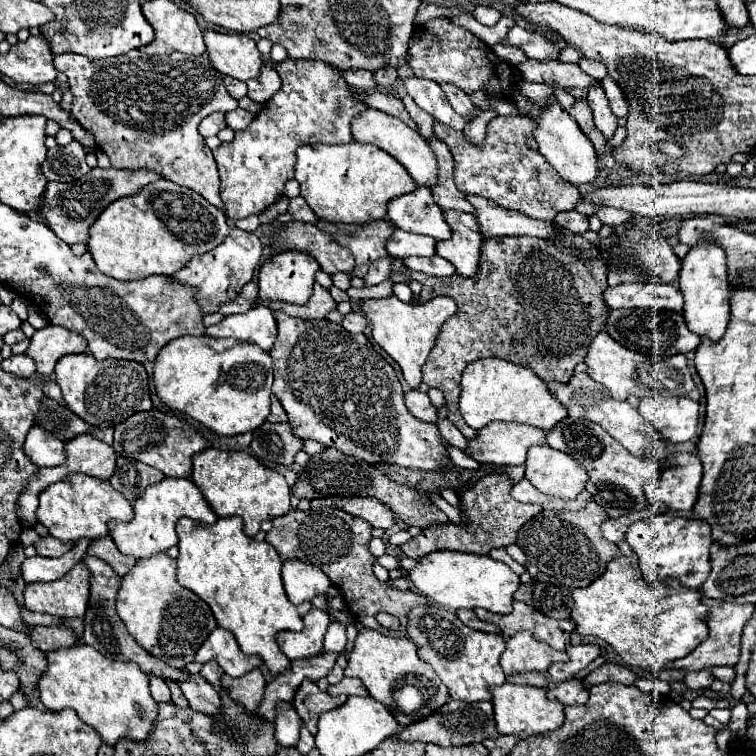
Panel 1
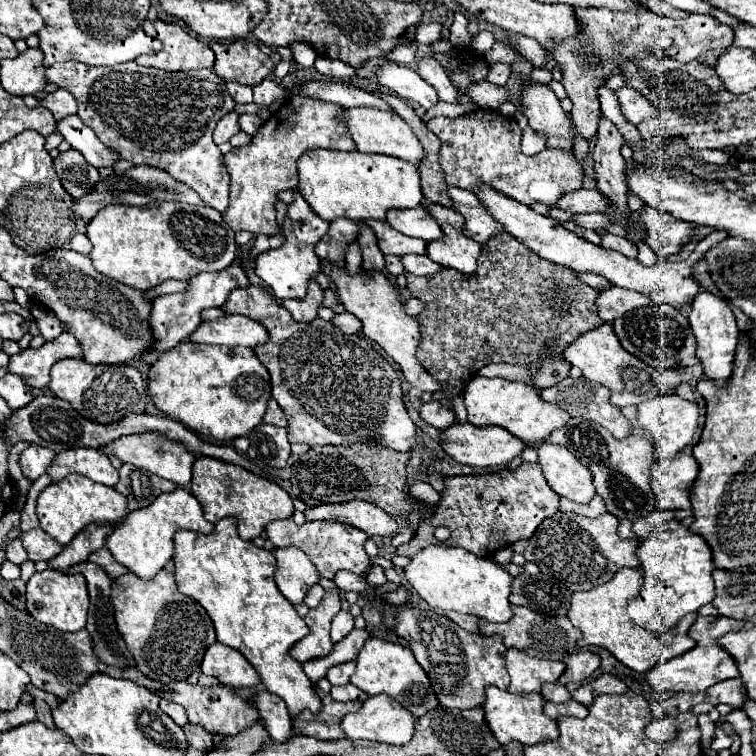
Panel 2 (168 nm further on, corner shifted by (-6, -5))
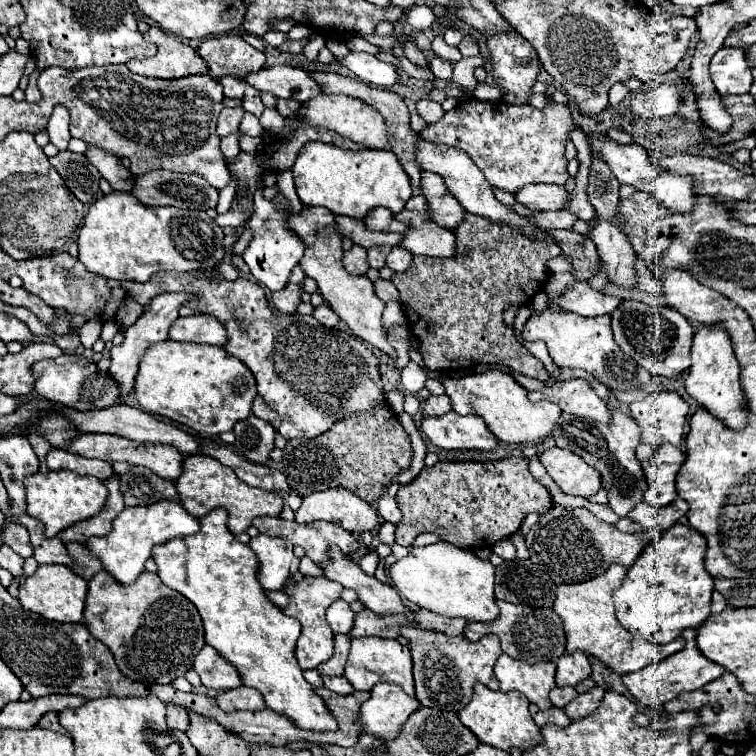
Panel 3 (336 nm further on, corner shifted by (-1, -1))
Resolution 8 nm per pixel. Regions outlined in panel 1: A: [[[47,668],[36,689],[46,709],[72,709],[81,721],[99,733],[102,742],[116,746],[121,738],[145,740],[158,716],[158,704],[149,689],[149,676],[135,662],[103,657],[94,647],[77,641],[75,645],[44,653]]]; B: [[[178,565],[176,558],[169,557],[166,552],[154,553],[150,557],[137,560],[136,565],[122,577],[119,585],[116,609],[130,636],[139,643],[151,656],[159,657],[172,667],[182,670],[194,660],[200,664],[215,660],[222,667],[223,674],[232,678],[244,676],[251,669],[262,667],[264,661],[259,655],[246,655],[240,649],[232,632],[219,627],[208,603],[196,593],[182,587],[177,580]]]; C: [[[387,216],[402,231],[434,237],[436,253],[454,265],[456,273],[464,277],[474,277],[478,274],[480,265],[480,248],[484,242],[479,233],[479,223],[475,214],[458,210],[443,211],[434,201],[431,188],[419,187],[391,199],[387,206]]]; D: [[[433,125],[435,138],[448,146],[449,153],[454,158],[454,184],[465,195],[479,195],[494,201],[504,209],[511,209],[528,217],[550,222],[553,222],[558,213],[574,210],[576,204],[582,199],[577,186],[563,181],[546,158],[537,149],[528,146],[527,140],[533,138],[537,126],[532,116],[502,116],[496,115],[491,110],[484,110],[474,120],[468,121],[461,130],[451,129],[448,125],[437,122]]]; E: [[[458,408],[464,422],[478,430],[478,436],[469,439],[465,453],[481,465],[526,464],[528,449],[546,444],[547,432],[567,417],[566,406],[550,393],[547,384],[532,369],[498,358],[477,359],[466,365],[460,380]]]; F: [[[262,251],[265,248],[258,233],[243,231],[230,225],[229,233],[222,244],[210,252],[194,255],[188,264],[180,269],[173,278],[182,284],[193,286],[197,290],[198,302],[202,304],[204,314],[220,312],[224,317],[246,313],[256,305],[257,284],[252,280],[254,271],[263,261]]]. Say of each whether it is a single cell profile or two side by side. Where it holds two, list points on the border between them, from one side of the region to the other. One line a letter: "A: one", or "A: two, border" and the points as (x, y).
A: one
B: two, border (218, 627), (197, 648), (194, 655), (195, 659)
C: two, border (444, 211), (443, 214), (449, 226), (450, 236), (447, 239), (436, 242)
D: two, border (496, 115), (487, 124), (485, 138), (479, 145), (470, 142), (463, 135), (461, 129)
E: two, border (478, 430), (493, 421), (510, 421), (530, 424), (547, 431)
F: two, border (251, 280), (240, 290), (234, 299), (226, 300), (218, 308), (219, 311)

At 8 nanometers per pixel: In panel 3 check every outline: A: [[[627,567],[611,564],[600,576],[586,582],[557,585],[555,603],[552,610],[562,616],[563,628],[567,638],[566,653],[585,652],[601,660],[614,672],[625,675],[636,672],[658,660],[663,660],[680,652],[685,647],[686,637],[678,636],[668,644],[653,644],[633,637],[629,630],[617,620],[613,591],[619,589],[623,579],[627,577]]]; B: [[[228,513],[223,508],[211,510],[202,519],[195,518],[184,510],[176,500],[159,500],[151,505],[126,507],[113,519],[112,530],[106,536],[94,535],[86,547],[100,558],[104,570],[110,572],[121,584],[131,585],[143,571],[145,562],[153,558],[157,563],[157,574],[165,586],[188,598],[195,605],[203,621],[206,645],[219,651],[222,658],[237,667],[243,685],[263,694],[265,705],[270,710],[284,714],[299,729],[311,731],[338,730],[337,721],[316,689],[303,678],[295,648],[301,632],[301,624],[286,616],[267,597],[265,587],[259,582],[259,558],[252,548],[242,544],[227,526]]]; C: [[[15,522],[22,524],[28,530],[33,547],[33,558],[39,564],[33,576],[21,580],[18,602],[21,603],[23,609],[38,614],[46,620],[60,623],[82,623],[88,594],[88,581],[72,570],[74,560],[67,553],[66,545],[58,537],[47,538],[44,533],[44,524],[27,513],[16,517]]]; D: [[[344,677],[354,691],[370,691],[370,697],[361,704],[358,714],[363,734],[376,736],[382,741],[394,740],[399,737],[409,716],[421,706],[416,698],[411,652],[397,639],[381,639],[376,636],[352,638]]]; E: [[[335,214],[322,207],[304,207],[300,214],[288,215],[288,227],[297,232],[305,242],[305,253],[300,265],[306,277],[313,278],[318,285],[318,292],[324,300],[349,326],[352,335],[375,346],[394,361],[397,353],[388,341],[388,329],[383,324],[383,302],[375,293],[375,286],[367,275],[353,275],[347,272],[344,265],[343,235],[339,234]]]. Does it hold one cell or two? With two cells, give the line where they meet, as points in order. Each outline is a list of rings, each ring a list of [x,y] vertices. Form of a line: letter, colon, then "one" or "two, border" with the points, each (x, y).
A: one
B: two, border (199, 519), (198, 530), (194, 533), (179, 535), (158, 543), (151, 550), (152, 557)
C: two, border (39, 565), (62, 563), (68, 564), (71, 567)
D: two, border (369, 690), (377, 683), (387, 681), (395, 683), (408, 695), (415, 697)
E: one

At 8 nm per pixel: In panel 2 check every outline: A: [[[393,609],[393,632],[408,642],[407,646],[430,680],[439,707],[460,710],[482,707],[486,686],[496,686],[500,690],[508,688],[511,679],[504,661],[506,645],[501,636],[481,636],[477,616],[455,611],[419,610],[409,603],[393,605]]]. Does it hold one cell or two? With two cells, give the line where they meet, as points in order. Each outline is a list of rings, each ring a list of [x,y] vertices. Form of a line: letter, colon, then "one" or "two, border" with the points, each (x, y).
A: two, border (444, 614), (467, 631), (478, 633)

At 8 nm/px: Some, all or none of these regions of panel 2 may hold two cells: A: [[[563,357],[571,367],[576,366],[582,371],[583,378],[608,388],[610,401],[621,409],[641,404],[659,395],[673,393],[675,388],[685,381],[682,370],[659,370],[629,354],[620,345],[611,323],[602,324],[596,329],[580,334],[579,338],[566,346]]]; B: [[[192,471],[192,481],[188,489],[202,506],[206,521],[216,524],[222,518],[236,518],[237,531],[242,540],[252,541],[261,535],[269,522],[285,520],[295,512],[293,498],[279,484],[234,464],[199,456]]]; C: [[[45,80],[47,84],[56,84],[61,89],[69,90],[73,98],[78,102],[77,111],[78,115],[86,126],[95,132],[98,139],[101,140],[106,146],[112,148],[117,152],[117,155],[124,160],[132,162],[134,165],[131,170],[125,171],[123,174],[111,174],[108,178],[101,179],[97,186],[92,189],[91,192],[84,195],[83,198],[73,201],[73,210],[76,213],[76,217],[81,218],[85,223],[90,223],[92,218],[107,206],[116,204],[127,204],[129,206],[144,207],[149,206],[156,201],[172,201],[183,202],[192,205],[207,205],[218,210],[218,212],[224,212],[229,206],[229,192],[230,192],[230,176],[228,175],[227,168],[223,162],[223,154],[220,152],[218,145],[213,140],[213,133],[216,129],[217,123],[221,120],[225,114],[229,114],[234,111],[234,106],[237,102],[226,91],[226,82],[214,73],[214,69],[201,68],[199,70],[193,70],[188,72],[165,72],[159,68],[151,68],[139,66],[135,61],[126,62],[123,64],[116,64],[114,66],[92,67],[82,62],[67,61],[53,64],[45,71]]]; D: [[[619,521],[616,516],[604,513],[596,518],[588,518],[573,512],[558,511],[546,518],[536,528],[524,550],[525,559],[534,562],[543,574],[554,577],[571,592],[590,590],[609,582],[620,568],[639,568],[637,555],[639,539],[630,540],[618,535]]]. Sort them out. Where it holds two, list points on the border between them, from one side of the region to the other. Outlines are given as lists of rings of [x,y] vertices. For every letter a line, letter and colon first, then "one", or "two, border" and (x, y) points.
A: one
B: one
C: two, border (134, 165), (147, 164), (167, 171), (193, 189), (205, 204)
D: one

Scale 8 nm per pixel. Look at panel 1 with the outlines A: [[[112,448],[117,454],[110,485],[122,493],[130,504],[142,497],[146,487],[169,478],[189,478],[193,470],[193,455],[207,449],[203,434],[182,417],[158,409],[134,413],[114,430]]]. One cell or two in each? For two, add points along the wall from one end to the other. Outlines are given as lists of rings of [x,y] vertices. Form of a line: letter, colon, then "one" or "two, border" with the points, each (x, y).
A: two, border (117, 456), (120, 455), (139, 460), (157, 468), (165, 476)

